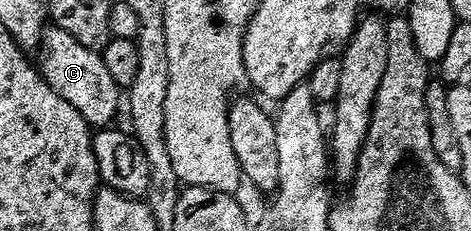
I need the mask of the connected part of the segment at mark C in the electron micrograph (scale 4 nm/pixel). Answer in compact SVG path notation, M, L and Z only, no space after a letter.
M54 27L43 30L43 44L37 50L37 68L44 79L87 120L92 127L107 127L112 124L115 112L121 109L121 90L105 68L102 56L89 47L81 47L69 31L61 31Z

